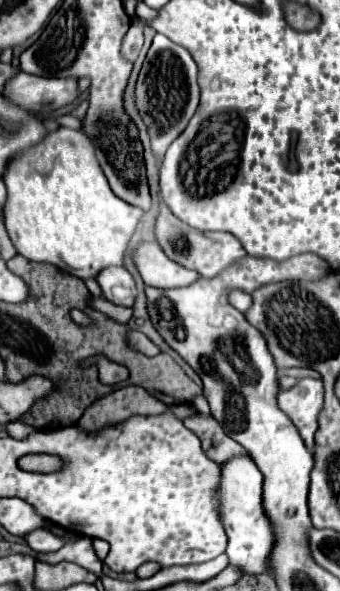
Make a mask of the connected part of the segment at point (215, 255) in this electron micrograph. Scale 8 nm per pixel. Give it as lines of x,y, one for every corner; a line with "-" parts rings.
160,201
160,213
156,219
154,235
156,235
156,241
162,247
162,251
174,263
182,263
182,267
196,271
200,277
214,277
222,269
226,269
230,263
234,263
236,259
246,255
244,247
240,245
240,241
234,235
220,233
220,231
214,231
214,233
212,231
198,231
198,229
182,223
178,217
174,217
172,211
162,201

